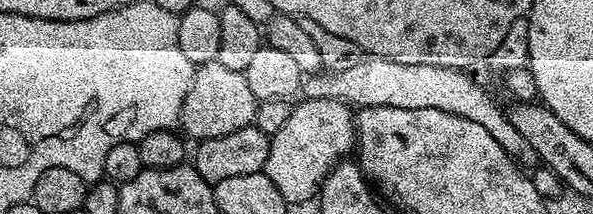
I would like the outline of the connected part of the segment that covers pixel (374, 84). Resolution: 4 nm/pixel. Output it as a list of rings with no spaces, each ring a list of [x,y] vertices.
[[[363,56],[356,67],[348,67],[344,71],[319,71],[307,74],[301,83],[299,96],[306,100],[332,98],[346,101],[346,80],[354,77],[355,106],[368,107],[404,107],[408,111],[421,109],[435,109],[448,111],[448,115],[460,115],[460,119],[472,119],[472,123],[480,123],[500,147],[523,170],[530,171],[533,165],[539,164],[538,152],[516,127],[512,127],[509,116],[496,102],[490,98],[490,93],[478,81],[470,78],[471,74],[464,69],[449,69],[448,67],[432,67],[431,65],[417,65],[416,63],[392,63],[392,59],[383,57]]]

